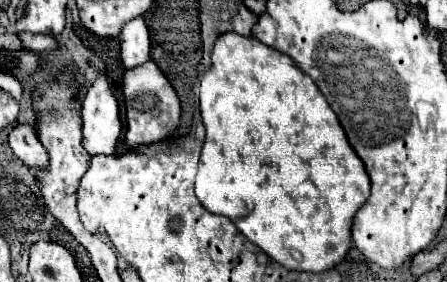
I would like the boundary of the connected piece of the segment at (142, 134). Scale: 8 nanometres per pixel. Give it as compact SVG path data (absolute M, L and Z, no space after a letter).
M154 61L128 69L124 75L124 105L126 105L126 143L130 147L148 145L166 139L180 123L180 99L168 77Z

